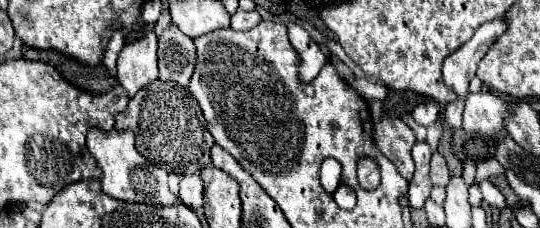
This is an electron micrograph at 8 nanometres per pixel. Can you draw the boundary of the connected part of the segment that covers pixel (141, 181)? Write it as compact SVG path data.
M91 128L87 134L87 146L103 170L101 178L103 192L109 194L111 198L141 204L179 204L179 198L167 186L167 172L151 164L135 150L133 132L119 132L119 130L103 132L99 128Z

